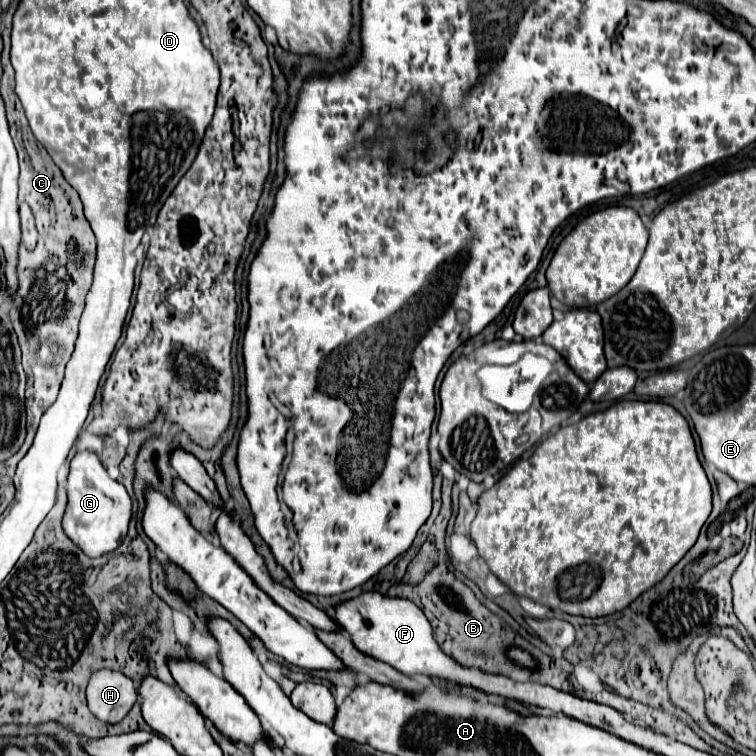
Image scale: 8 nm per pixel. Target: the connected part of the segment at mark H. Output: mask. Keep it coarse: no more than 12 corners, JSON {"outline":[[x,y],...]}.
{"outline":[[97,671],[87,701],[99,721],[121,723],[137,687],[117,671]]}

